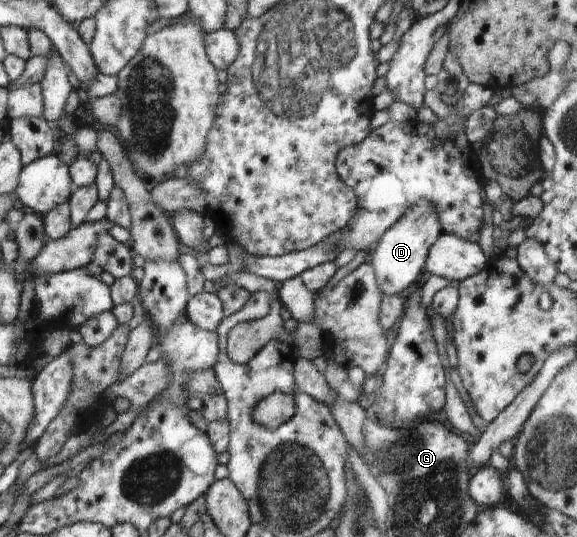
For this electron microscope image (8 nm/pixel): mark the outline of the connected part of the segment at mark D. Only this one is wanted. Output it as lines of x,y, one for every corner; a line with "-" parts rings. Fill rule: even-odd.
420,199
403,218
380,238
376,250
368,259
375,269
379,289
384,295
396,295
414,283
416,276
426,266
427,256
432,246
442,234
437,206
428,199

